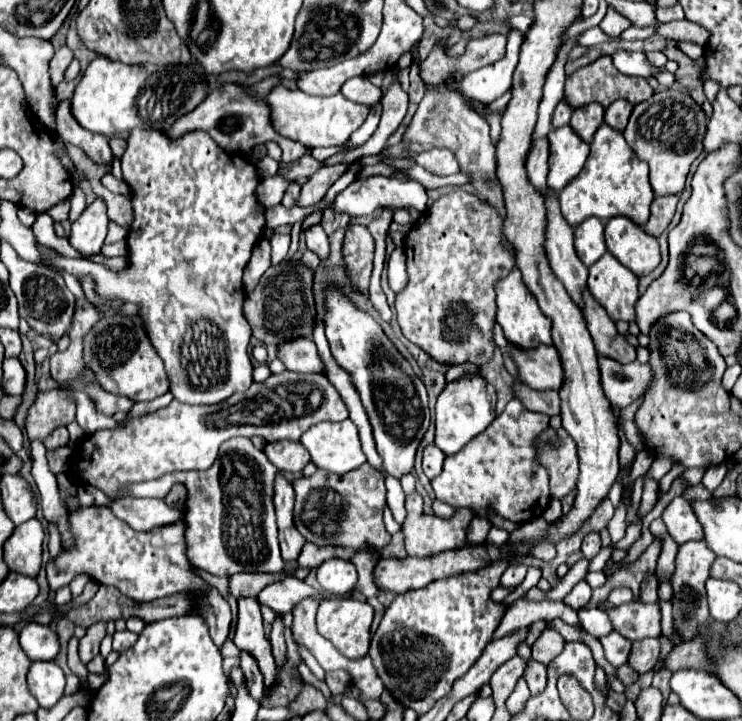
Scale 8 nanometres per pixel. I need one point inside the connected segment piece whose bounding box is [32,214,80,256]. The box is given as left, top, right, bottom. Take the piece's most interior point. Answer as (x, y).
(43, 230)

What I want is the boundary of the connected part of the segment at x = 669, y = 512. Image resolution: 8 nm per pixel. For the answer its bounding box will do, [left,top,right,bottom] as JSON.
[666,496,702,546]

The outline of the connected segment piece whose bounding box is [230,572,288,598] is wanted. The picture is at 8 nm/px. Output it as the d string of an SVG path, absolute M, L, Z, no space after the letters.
M242 572L242 574L234 574L230 578L230 592L236 598L238 596L256 596L266 584L276 582L282 576L288 576L288 572L282 572L282 574L264 574L264 572Z

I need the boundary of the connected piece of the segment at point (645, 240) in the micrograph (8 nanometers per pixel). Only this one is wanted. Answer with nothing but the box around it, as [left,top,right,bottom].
[606,216,660,276]

